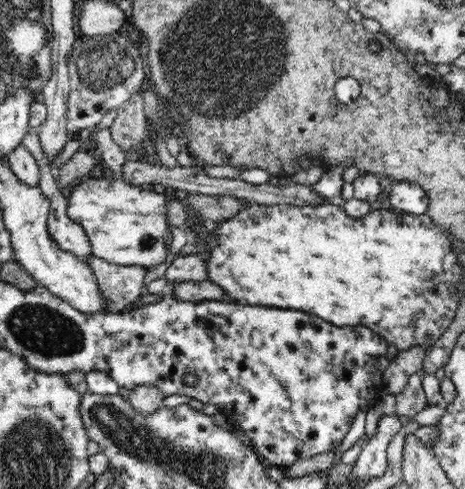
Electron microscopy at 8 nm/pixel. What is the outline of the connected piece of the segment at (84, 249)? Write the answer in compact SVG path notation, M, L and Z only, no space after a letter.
M29 129L24 134L21 145L29 150L36 159L41 172L39 187L51 203L47 218L49 235L62 250L71 252L82 260L90 255L93 256L91 254L92 244L87 239L83 228L66 214L68 199L64 198L62 191L57 187L55 171L50 168L48 159L42 151L39 134L34 132L33 129Z

